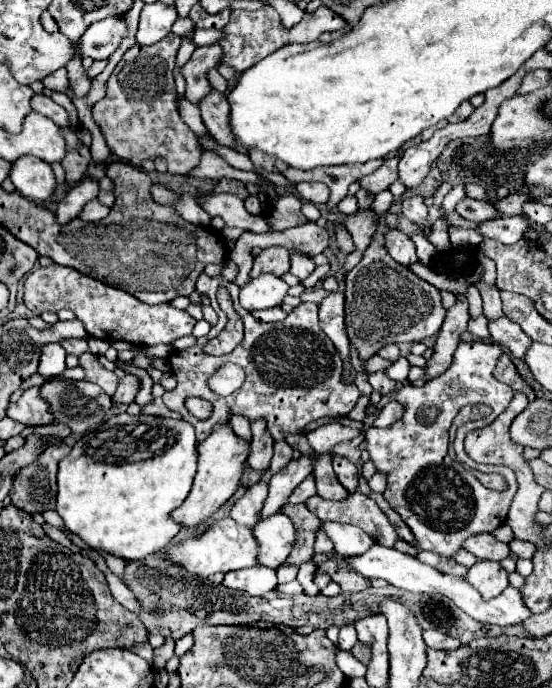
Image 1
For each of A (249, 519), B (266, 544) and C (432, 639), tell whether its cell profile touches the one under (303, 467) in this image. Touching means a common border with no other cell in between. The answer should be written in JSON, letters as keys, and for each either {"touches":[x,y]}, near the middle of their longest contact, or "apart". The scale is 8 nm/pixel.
{"A":{"touches":[263,503]},"B":{"touches":[270,517]},"C":"apart"}

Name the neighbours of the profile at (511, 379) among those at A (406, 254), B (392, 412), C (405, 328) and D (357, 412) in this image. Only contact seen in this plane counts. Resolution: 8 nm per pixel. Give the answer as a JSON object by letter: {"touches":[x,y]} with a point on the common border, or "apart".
{"A":"apart","B":"apart","C":"apart","D":"apart"}

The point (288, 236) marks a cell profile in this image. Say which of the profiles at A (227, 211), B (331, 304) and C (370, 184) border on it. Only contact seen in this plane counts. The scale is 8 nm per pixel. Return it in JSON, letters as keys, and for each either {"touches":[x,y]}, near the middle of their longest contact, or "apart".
{"A":{"touches":[258,233]},"B":"apart","C":"apart"}

